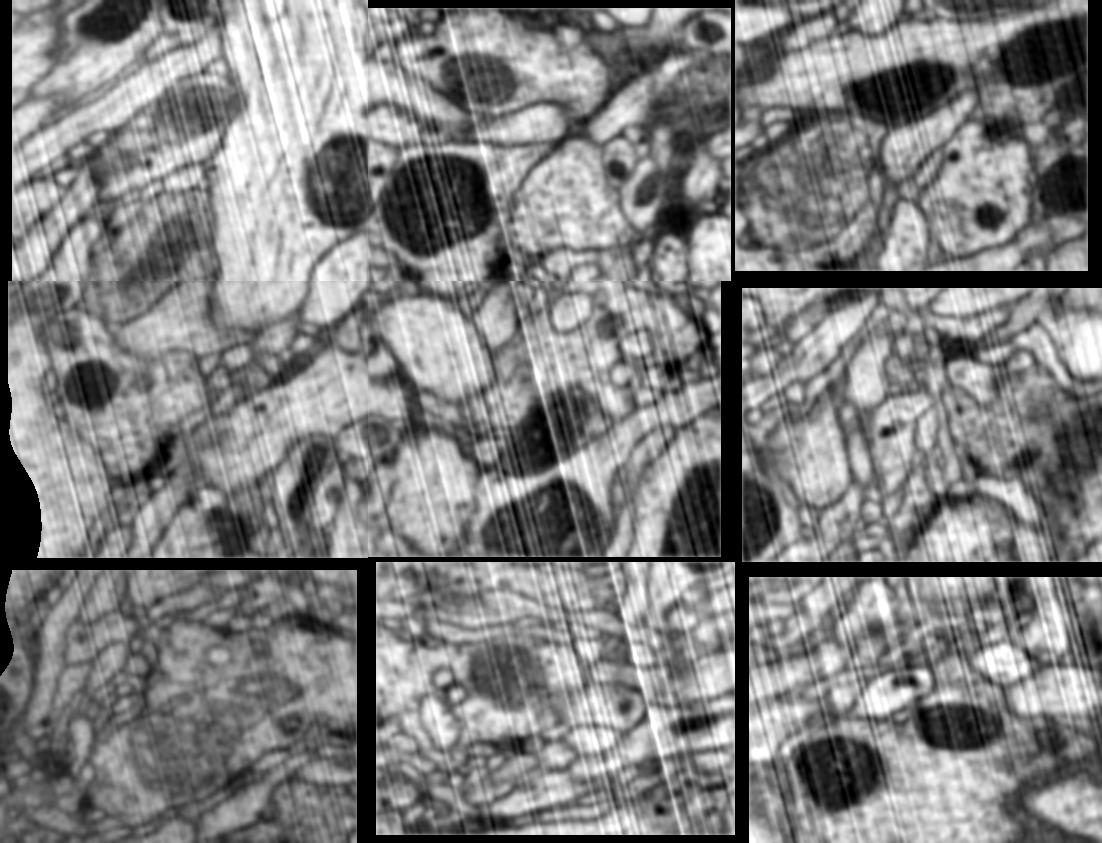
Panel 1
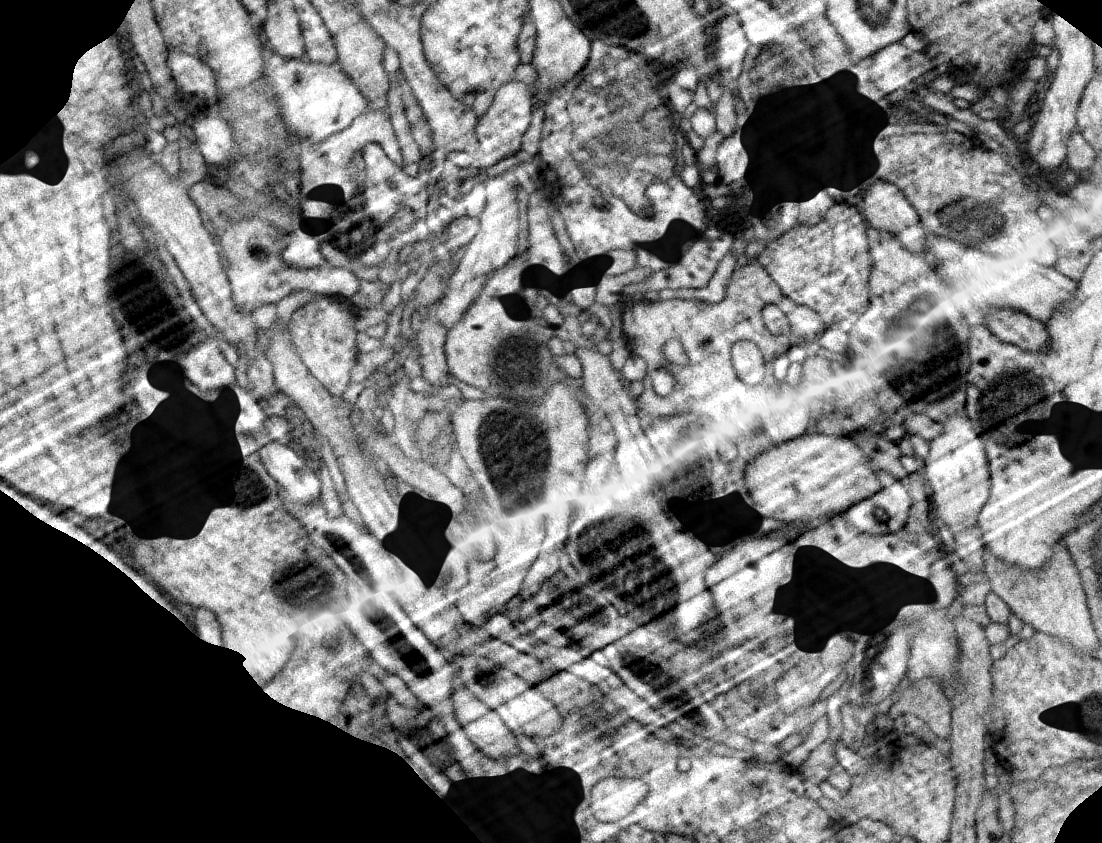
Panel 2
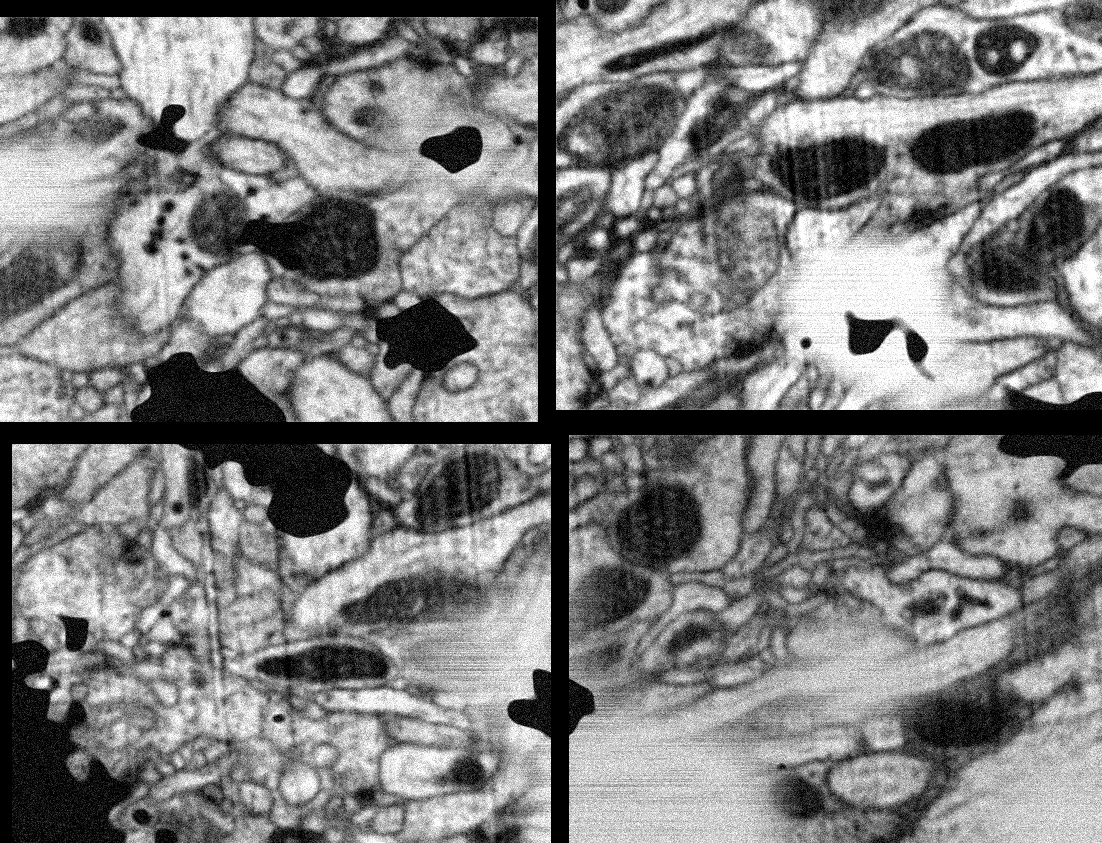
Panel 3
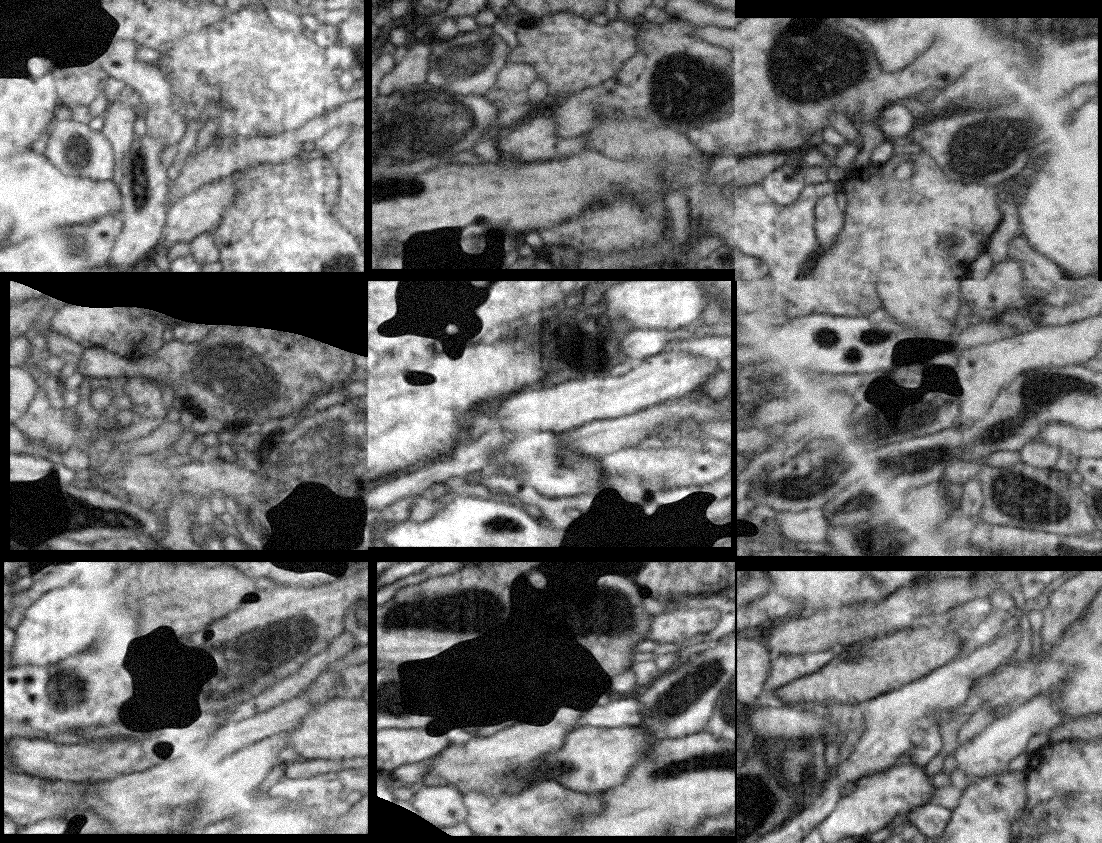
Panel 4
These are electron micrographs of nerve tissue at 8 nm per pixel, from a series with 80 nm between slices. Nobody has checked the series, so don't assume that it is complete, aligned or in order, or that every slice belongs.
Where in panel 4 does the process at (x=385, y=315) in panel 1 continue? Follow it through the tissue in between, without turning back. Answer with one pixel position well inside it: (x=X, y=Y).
(x=1061, y=215)

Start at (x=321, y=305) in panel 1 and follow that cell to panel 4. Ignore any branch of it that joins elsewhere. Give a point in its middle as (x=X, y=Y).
(x=58, y=622)

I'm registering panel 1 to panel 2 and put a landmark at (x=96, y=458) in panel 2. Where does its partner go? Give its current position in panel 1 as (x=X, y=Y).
(x=1077, y=784)

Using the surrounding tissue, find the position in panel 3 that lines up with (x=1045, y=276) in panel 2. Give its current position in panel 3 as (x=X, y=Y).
(x=281, y=100)

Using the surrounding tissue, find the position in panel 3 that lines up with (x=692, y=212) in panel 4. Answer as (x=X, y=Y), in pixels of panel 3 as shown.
(x=311, y=121)

